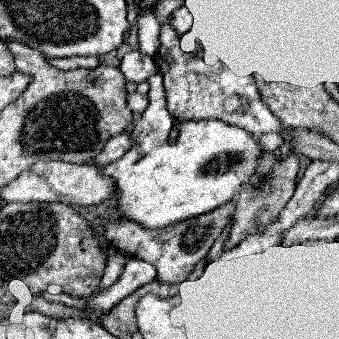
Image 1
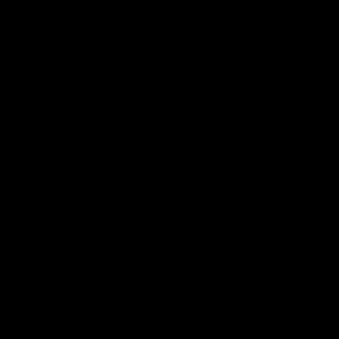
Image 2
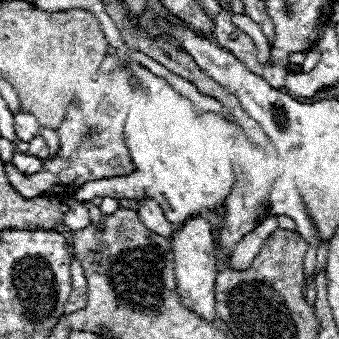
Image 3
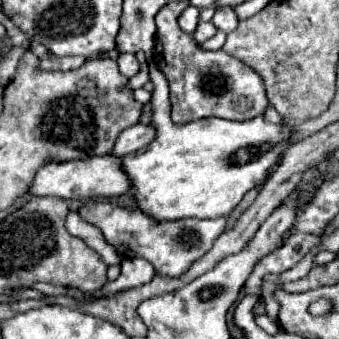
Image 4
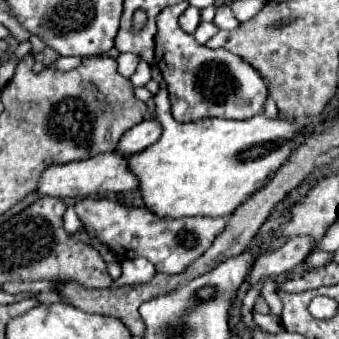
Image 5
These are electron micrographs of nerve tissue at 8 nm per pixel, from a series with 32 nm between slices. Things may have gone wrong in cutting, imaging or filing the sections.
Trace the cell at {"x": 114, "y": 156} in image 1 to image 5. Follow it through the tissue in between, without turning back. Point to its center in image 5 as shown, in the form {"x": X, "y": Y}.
{"x": 147, "y": 133}

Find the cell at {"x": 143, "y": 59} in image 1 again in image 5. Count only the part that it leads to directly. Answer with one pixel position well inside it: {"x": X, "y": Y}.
{"x": 127, "y": 63}

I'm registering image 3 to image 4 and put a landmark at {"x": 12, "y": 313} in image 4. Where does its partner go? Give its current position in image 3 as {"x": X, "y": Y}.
{"x": 331, "y": 320}

